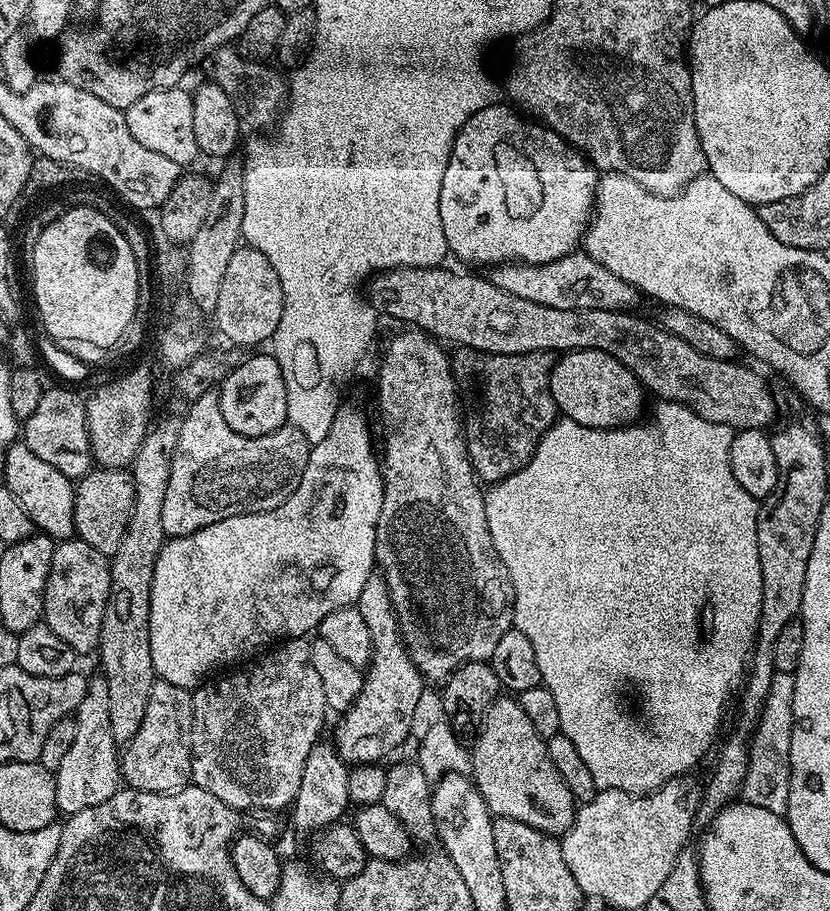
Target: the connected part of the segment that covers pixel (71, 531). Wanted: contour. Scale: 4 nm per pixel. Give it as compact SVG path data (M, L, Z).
M17 442L8 448L8 457L2 476L4 476L3 487L9 488L14 498L22 502L22 510L30 514L33 525L43 535L50 536L57 542L71 540L76 536L74 526L76 489L73 481L69 480L66 474L62 474L62 470L54 470L54 466L50 466L50 462L42 462L42 458L38 458L38 454L30 450L30 446Z

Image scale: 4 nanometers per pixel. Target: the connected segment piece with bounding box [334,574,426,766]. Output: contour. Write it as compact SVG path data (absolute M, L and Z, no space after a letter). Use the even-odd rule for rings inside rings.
M372 575L366 586L362 586L354 607L370 629L372 661L364 672L364 685L358 698L339 717L340 725L334 737L336 753L349 766L383 761L383 756L390 755L411 734L412 719L426 687L425 678L414 666L400 635L400 623L383 575Z

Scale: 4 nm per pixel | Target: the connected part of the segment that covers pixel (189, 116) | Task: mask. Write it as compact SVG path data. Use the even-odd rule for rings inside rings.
M184 86L175 88L155 88L150 94L138 98L124 112L130 134L142 142L142 146L154 150L170 158L170 162L178 162L188 166L192 159L197 159L198 142L194 142L194 106L192 92Z

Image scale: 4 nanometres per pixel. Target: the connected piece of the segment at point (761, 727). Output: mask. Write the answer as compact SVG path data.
M777 671L770 682L770 694L766 694L762 714L750 733L746 778L740 787L743 803L762 806L762 810L771 810L773 814L783 817L787 817L790 802L790 738L793 702L793 673Z

